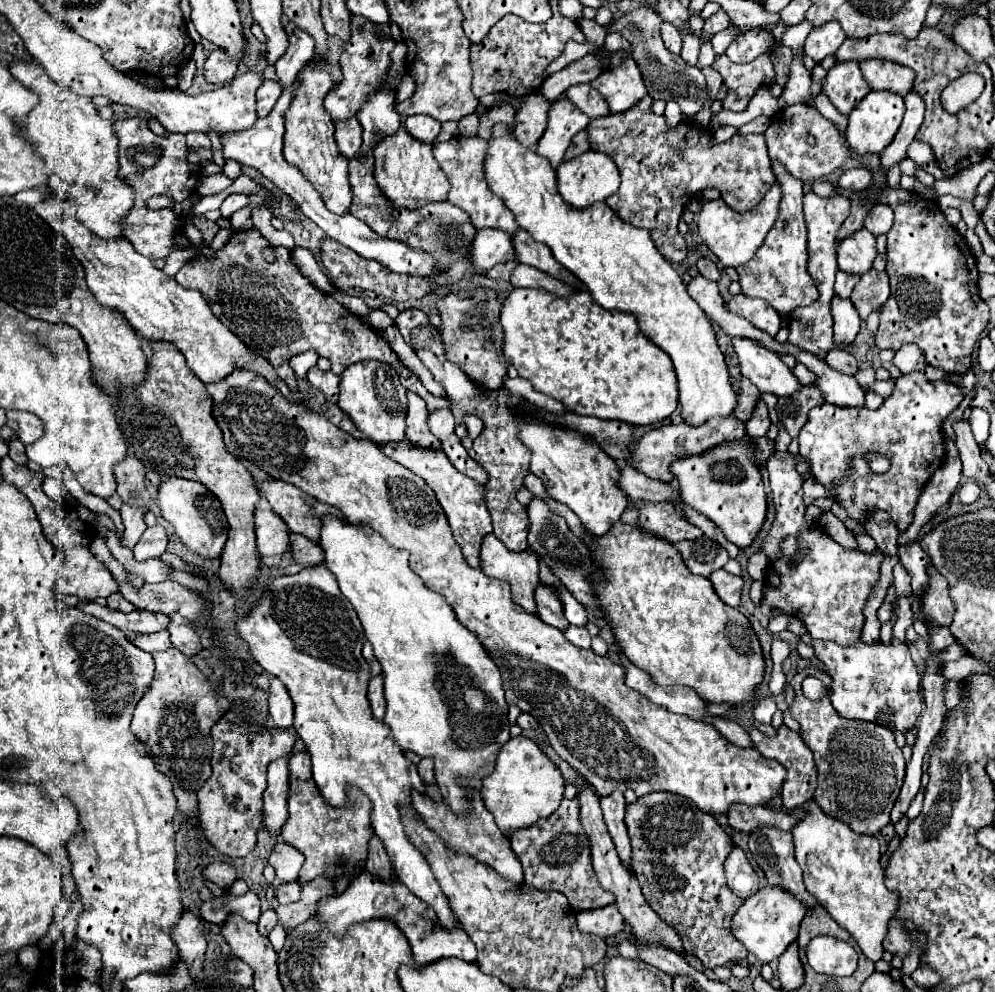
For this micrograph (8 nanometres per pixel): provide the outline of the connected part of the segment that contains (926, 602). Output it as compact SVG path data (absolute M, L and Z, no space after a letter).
M934 566L928 568L928 574L930 574L930 586L922 598L922 608L930 616L932 624L948 626L956 610L948 596L948 582L938 570L934 570Z

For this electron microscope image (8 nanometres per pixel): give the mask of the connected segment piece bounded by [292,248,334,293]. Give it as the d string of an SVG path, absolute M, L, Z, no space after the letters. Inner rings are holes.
M294 248L294 250L292 250L292 260L294 260L294 264L300 268L300 272L302 272L308 280L312 280L312 283L317 286L317 288L328 293L334 289L325 272L322 272L322 268L316 264L314 254L312 254L310 250L306 250L306 248Z

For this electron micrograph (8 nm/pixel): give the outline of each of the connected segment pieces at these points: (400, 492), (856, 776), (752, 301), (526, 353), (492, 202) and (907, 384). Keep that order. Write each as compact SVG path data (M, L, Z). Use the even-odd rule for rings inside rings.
M234 370L226 380L208 384L206 388L214 398L214 418L224 432L224 444L230 454L248 460L268 476L294 484L320 502L338 508L348 522L370 524L394 548L410 552L410 568L430 590L448 600L458 622L474 632L490 658L494 658L502 674L506 702L516 704L520 712L532 714L538 720L556 754L584 776L598 796L608 796L614 790L624 792L628 788L634 790L638 798L650 792L672 792L686 796L708 814L726 814L732 802L764 806L780 792L786 776L780 762L764 758L756 748L738 748L712 730L710 724L672 714L642 694L636 694L636 690L624 684L622 666L610 658L596 656L592 650L576 648L560 630L546 626L538 616L516 606L510 598L508 582L488 578L480 568L468 566L430 486L420 476L386 458L372 440L356 440L330 424L324 416L310 412L300 404L290 404L276 386L248 370Z
M808 666L800 670L790 686L796 692L796 698L790 706L792 716L800 724L800 738L812 750L814 762L818 768L818 788L814 792L814 802L832 818L848 824L856 834L876 836L886 824L890 824L890 810L900 794L904 780L906 762L902 750L894 742L892 730L876 722L844 720L832 708L828 696L818 702L808 700L802 694L802 680L806 676L816 676L828 688L832 678L824 670Z
M744 294L732 296L732 300L726 302L726 310L746 318L752 326L758 326L758 330L768 332L772 338L780 330L780 316L778 316L778 312L772 310L772 306L768 306L768 302L764 302L760 298L748 298Z
M516 288L504 300L500 326L504 330L504 356L518 370L518 376L530 380L534 390L566 404L574 414L646 426L668 418L678 406L678 380L668 354L644 338L634 314L608 312L586 290L560 298L546 290Z
M454 136L452 140L434 146L434 158L436 158L436 162L440 164L440 168L444 170L444 174L448 176L448 180L452 184L452 188L448 192L448 200L454 206L462 208L464 212L468 212L470 218L472 218L472 224L476 228L500 228L504 232L514 234L518 230L518 226L514 222L512 212L504 204L500 204L500 198L496 198L490 192L490 188L484 180L482 162L484 162L486 146L488 146L488 142L478 138L478 136L472 136L472 138Z
M910 372L902 374L896 380L894 392L884 400L884 404L876 410L862 408L842 408L832 404L822 404L810 410L808 422L798 434L800 440L800 456L810 464L812 476L818 484L824 484L826 490L834 490L830 496L848 512L848 518L856 520L858 524L864 524L866 514L870 510L886 510L892 520L896 522L898 530L904 532L914 518L914 506L918 502L918 496L922 494L924 486L930 482L934 472L944 464L946 460L946 444L942 434L942 422L946 416L958 408L958 404L964 400L964 392L958 390L954 384L946 380L928 380L924 372ZM878 452L886 454L890 460L890 468L886 474L874 474L866 462L866 454Z

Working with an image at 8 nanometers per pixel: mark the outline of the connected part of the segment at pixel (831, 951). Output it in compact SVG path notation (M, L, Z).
M832 936L814 938L808 948L808 964L814 972L828 976L852 976L856 970L856 950Z

